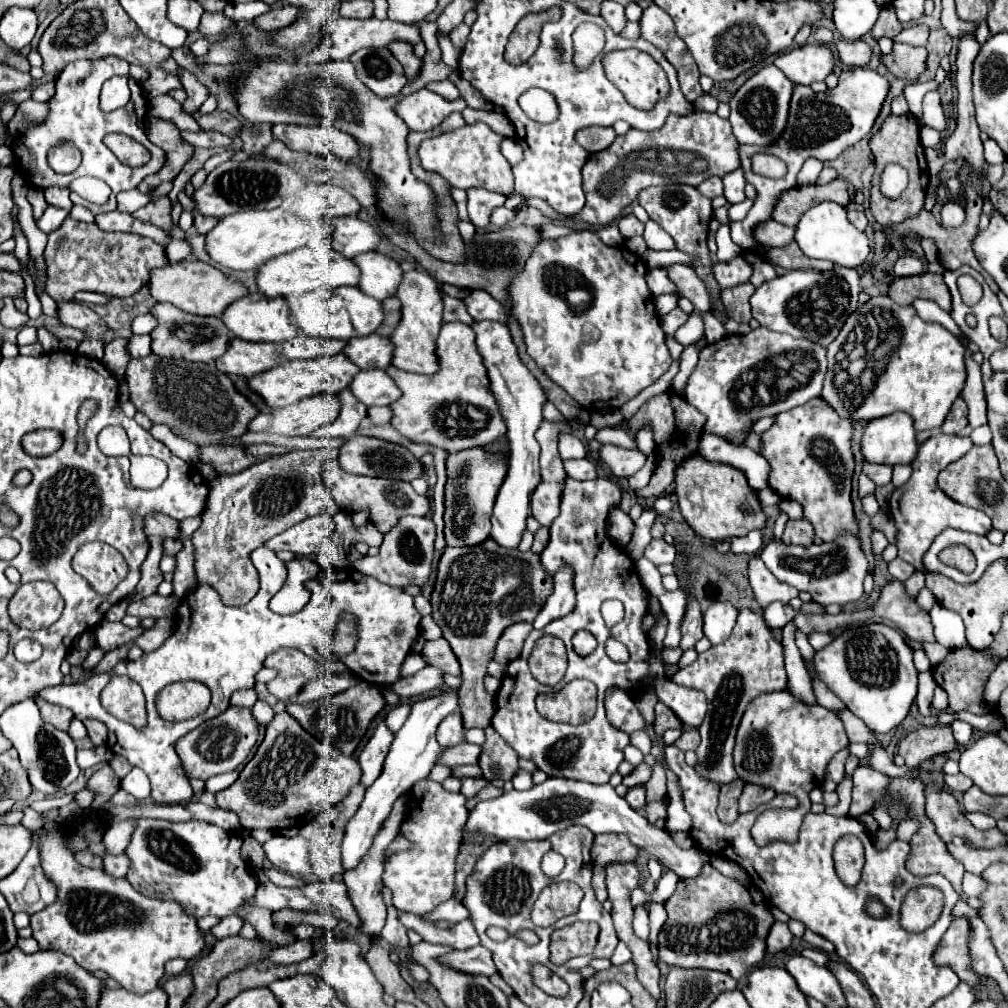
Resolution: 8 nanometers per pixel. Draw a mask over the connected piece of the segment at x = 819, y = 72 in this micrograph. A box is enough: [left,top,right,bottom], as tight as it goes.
[773,43,833,85]

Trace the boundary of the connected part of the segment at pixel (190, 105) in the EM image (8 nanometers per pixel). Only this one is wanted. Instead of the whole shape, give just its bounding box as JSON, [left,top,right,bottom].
[179,67,209,113]

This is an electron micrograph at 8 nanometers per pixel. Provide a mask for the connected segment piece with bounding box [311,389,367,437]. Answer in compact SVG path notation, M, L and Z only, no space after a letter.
M343 389L337 397L341 403L339 417L327 425L321 425L315 433L311 433L313 437L351 437L357 433L361 419L367 415L367 407L359 403L349 389Z

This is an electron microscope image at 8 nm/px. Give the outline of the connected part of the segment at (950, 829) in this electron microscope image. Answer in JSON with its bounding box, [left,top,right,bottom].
[925,781,1005,849]

